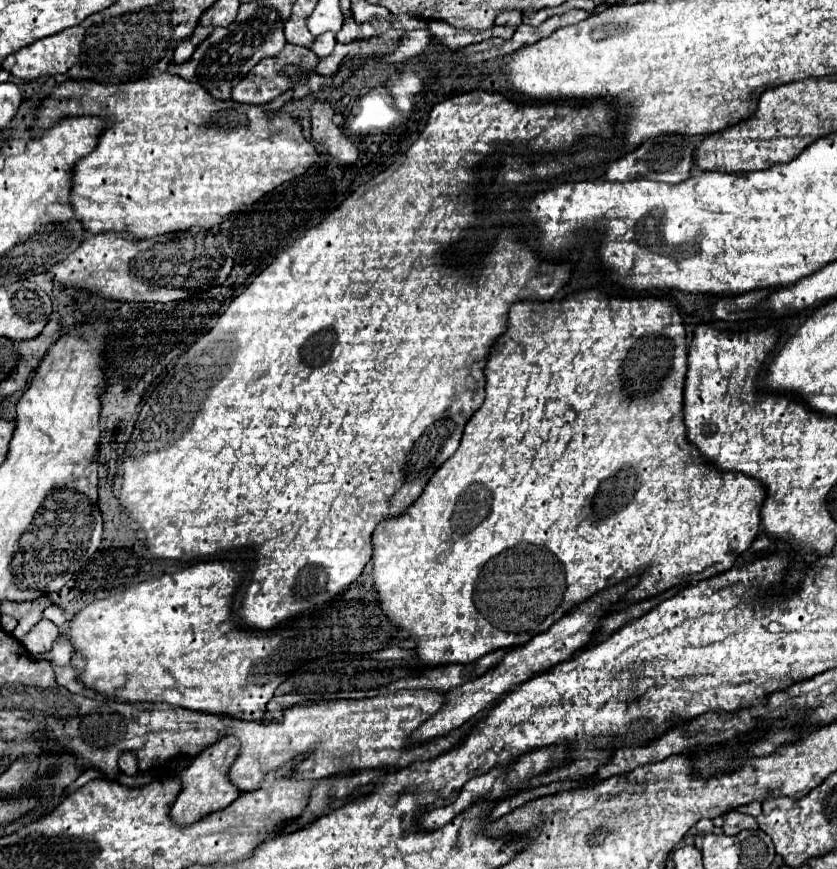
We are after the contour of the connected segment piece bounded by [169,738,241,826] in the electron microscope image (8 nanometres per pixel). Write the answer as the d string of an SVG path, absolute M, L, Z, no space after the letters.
M223 738L219 742L215 742L213 746L209 746L207 750L203 750L187 768L179 770L175 774L175 778L181 782L181 792L177 794L171 812L169 812L169 820L179 824L179 826L191 826L203 818L207 818L209 814L227 808L231 802L235 802L239 798L239 788L233 786L227 778L227 766L231 764L231 760L235 760L235 754L239 752L239 742L235 742L233 738Z

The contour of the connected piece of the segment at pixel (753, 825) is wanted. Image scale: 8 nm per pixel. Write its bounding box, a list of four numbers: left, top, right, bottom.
[723,812,759,836]

